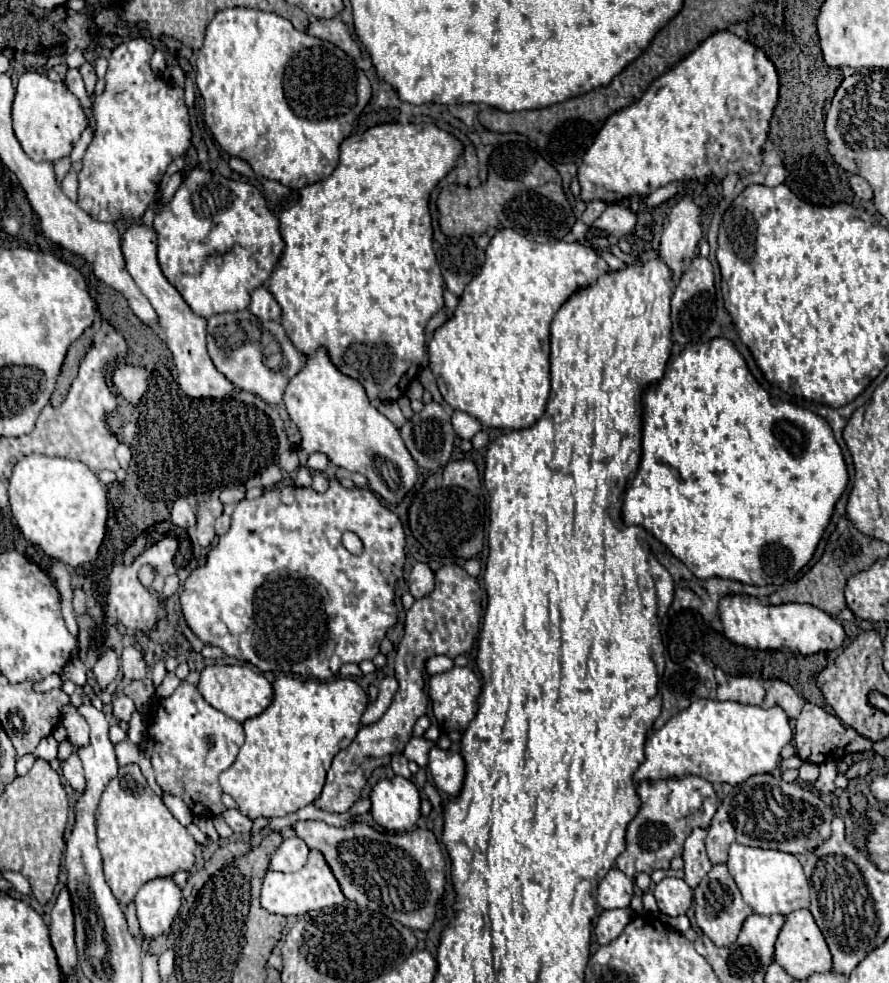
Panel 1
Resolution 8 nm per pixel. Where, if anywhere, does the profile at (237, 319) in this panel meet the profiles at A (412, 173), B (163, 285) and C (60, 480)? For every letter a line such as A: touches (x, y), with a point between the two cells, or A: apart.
A: touches (291, 340)
B: touches (213, 362)
C: apart

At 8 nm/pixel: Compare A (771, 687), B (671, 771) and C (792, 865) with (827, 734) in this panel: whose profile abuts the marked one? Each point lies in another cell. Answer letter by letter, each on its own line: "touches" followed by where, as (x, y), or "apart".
A: touches (800, 711)
B: touches (792, 732)
C: apart

